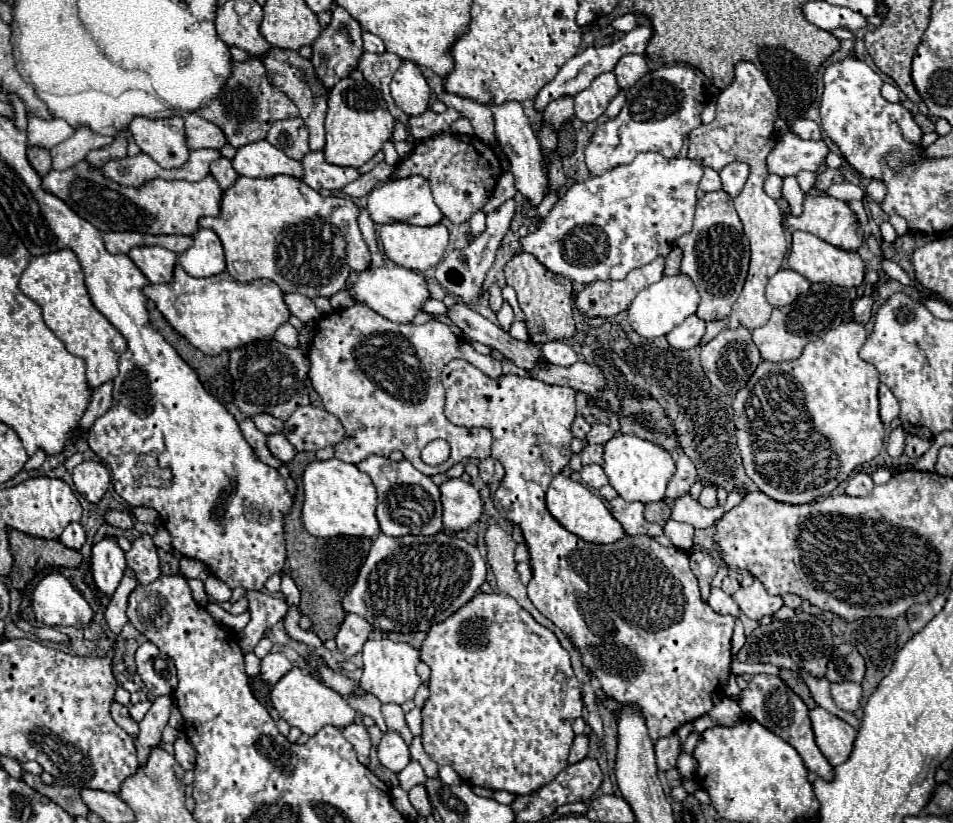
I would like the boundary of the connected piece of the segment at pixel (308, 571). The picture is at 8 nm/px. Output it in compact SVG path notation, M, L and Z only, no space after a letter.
M295 496L295 502L285 518L285 540L287 540L287 574L295 580L297 588L301 590L301 610L311 616L313 620L313 632L325 642L333 638L345 618L345 612L341 608L343 596L349 592L349 588L355 584L355 578L359 574L359 568L365 562L365 556L369 554L371 540L369 538L349 538L349 536L337 536L333 540L319 540L311 536L301 522L301 496Z

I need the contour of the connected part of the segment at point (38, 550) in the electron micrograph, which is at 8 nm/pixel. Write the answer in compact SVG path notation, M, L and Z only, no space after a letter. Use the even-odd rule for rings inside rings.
M9 530L9 544L15 556L11 582L19 590L23 590L43 568L77 568L81 564L81 552L65 548L59 540L33 538L19 530Z

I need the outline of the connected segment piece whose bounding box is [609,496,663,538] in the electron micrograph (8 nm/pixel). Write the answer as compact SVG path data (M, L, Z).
M617 496L609 504L611 504L613 518L623 526L623 530L629 536L645 534L645 536L655 538L655 536L661 536L663 534L663 528L659 524L647 522L643 518L643 504L641 502L625 502L621 496Z

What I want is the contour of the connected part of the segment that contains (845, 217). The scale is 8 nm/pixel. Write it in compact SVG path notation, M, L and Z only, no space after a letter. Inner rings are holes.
M807 194L805 196L805 202L803 202L803 214L801 216L785 216L785 226L789 228L789 232L795 232L795 230L803 230L803 232L811 232L815 234L817 238L837 246L837 248L845 248L847 252L857 252L861 248L861 244L865 242L865 236L863 236L863 230L859 226L859 220L855 218L855 214L851 212L851 208L837 200L837 198L831 198L831 196L825 196L825 194Z

